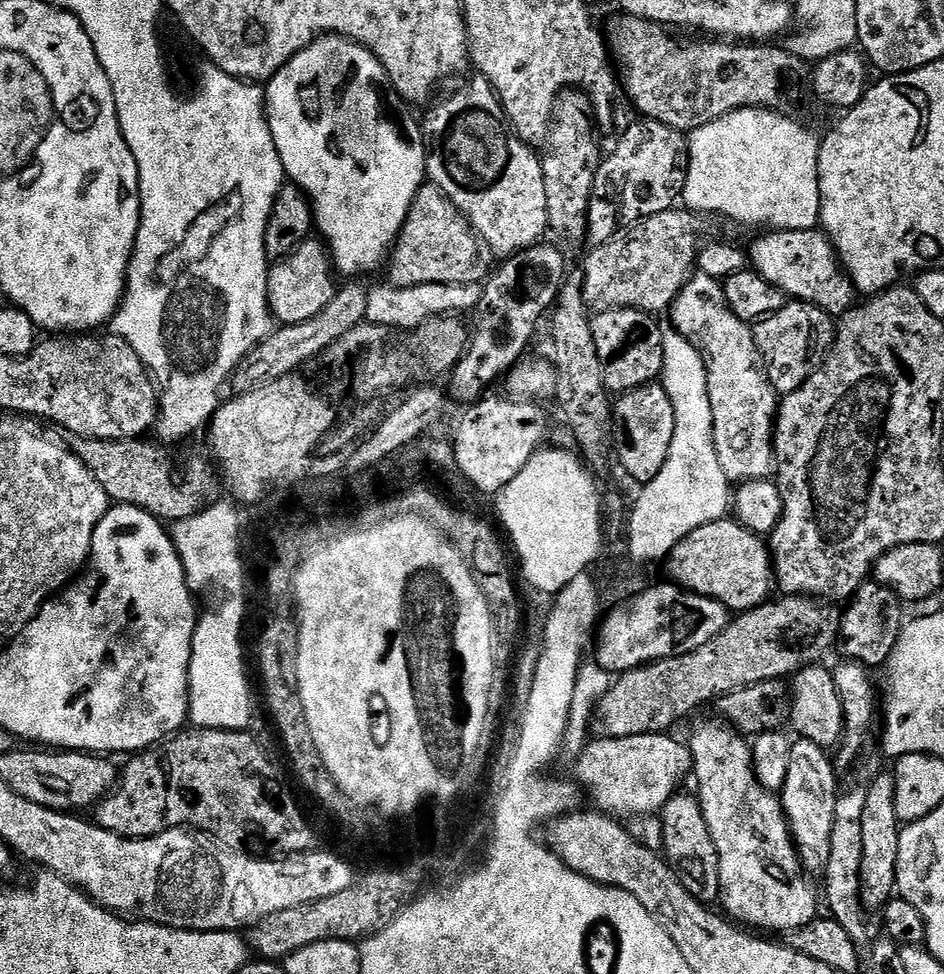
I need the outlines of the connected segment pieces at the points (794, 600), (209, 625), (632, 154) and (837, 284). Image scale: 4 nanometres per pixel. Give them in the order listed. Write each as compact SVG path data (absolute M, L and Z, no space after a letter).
M785 595L779 598L780 600L773 599L748 612L739 613L729 621L722 634L686 655L672 656L670 659L658 660L621 673L595 708L594 724L596 728L598 726L598 732L608 738L665 733L704 702L712 702L760 682L785 679L805 666L819 663L821 657L836 645L840 635L841 609L835 603L818 601L813 597Z
M228 596L216 612L208 612L199 617L196 633L192 639L192 661L188 671L188 710L190 720L198 728L228 728L240 726L243 720L252 716L252 696L248 693L248 676L240 655L244 648L240 645L240 627L244 624L244 600L240 596Z
M636 118L621 134L616 149L601 159L594 180L596 188L588 207L587 235L593 245L615 240L621 230L654 214L662 214L677 203L688 184L688 140L676 128L643 118Z
M768 230L747 249L751 271L754 271L792 300L805 300L824 309L829 316L839 318L851 311L858 300L858 293L852 279L844 271L836 248L823 231L810 230Z

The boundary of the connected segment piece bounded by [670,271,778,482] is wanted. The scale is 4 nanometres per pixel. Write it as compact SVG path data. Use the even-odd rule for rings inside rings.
M697 271L690 279L688 284L680 291L678 298L674 300L670 309L671 327L680 332L684 338L689 340L691 344L700 351L702 362L706 366L706 374L708 375L708 393L710 394L710 414L714 422L714 450L718 450L718 462L722 466L722 474L726 474L726 478L730 482L743 482L746 480L766 480L773 475L776 466L776 445L774 443L774 433L776 430L776 413L778 411L778 393L774 385L768 380L768 372L764 369L764 359L758 350L758 342L756 334L751 323L738 318L738 314L734 314L734 310L727 304L726 294L724 293L724 285L719 279L702 271Z

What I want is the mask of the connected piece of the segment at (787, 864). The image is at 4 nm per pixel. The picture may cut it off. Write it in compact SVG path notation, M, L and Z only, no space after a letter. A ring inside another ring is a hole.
M704 720L693 730L690 747L694 781L700 787L699 803L718 852L721 880L718 900L720 904L724 903L723 911L737 925L787 934L817 919L816 892L808 881L811 880L809 873L805 872L800 862L800 853L796 850L781 797L775 791L765 789L755 774L753 749L749 741L732 724L716 720Z

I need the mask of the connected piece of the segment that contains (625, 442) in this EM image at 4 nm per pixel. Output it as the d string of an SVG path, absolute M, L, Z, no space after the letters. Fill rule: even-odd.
M663 383L643 384L634 390L623 393L614 404L614 456L620 464L637 480L637 485L650 483L666 466L666 458L670 454L670 442L674 442L674 402L670 402L670 394L666 394Z

